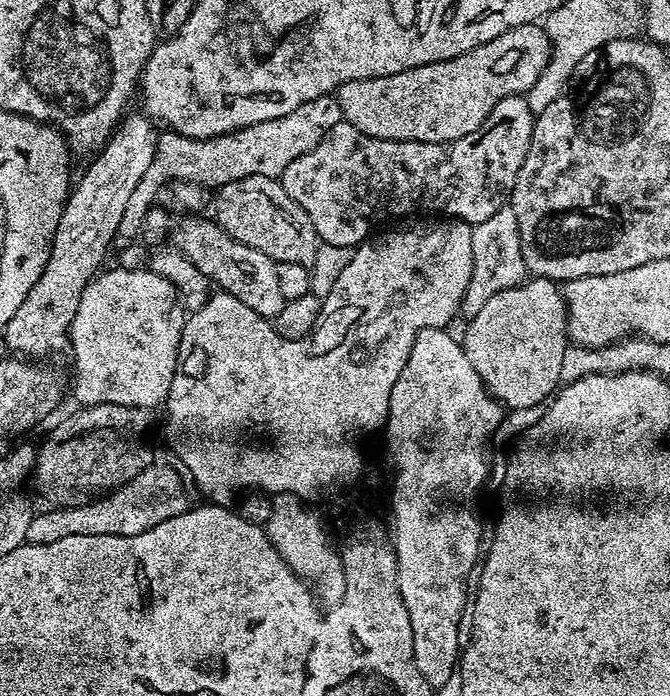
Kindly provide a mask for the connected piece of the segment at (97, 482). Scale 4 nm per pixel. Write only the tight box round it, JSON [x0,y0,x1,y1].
[31,404,154,508]

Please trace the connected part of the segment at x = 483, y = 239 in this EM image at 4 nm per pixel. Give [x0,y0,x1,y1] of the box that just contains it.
[459,206,528,318]

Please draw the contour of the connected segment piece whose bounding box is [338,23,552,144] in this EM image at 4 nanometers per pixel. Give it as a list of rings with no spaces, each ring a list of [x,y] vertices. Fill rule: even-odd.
[[[539,23],[523,24],[506,30],[506,34],[498,34],[498,38],[490,38],[474,50],[466,50],[466,54],[458,54],[442,62],[430,62],[426,66],[414,66],[410,70],[402,70],[398,74],[390,74],[382,78],[355,80],[346,82],[338,89],[340,115],[358,130],[383,140],[409,140],[423,144],[449,144],[451,140],[462,138],[482,122],[494,110],[494,106],[507,96],[524,96],[538,76],[545,70],[552,57],[552,44]]]

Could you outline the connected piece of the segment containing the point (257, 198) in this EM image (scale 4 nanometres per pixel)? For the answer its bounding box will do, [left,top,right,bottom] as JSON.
[214,176,318,266]

